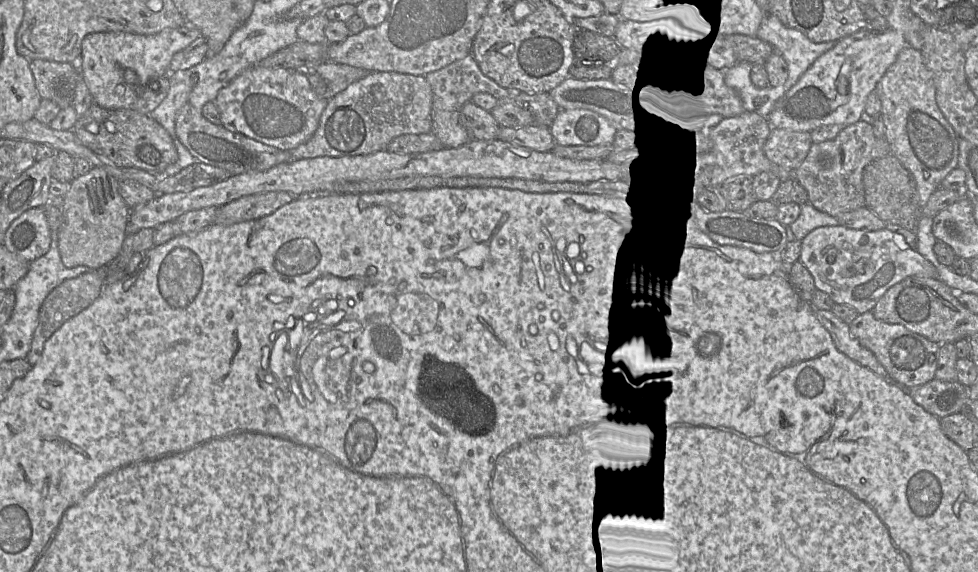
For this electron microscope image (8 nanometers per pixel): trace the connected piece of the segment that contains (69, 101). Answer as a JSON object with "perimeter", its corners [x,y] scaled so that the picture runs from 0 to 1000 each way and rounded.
{"perimeter":[[[43,103],[33,105],[30,114],[43,173],[53,175],[62,191],[75,185],[82,136],[80,115]]]}

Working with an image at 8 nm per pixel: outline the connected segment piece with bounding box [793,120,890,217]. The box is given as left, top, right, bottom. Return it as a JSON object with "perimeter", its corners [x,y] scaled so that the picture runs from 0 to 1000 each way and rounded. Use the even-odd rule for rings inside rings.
{"perimeter":[[[878,210],[863,222],[851,245],[830,250],[825,274],[811,301],[811,308],[825,334],[827,357],[840,372],[856,379],[858,374],[884,360],[882,297],[892,281],[908,269],[910,269],[910,255],[905,240],[897,240],[892,219]]]}

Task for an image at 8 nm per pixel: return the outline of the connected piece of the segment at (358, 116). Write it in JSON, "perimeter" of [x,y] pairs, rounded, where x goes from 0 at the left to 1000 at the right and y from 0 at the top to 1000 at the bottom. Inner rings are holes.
{"perimeter":[[[377,126],[373,135],[337,171],[320,238],[305,257],[292,264],[297,267],[298,280],[308,280],[329,273],[372,271],[394,262],[399,247],[409,236],[441,233],[442,175],[441,154],[433,131]]]}

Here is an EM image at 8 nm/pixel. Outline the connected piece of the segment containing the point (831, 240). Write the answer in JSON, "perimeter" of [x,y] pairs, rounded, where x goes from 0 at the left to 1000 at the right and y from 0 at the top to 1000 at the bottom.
{"perimeter":[[[860,393],[836,397],[819,421],[817,456],[831,483],[835,507],[847,514],[854,531],[870,535],[877,549],[882,549],[892,544],[910,502],[927,484],[959,486],[957,469],[949,455],[936,435],[920,435],[914,423],[914,411],[915,407],[907,397],[897,404],[875,402]]]}

